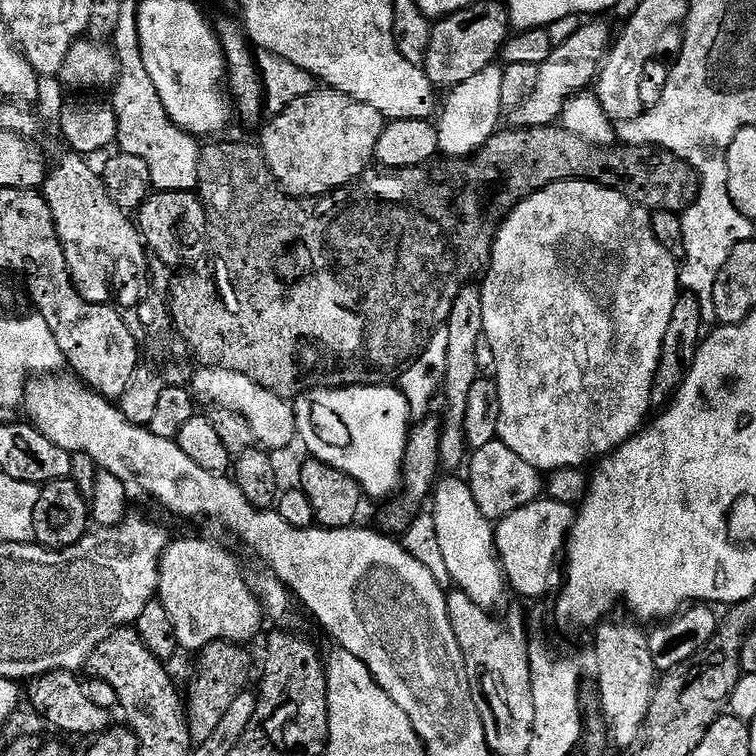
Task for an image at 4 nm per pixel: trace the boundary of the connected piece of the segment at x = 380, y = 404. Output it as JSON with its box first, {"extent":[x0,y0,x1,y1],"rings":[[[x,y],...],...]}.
{"extent":[294,384,410,502],"rings":[[[355,384],[352,388],[314,388],[295,397],[294,407],[298,440],[301,445],[304,443],[308,447],[309,457],[334,466],[334,470],[342,470],[342,474],[354,478],[365,497],[373,496],[379,502],[384,502],[397,495],[402,484],[404,455],[410,431],[408,406],[399,387],[388,384]]]}

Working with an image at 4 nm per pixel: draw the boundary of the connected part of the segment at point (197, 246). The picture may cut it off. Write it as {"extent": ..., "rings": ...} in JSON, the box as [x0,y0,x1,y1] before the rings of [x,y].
{"extent":[138,191,208,270],"rings":[[[153,191],[149,195],[148,201],[138,209],[138,227],[140,235],[144,238],[147,251],[169,270],[175,270],[175,268],[180,268],[176,270],[188,270],[199,265],[205,259],[208,219],[206,218],[204,203],[200,201],[199,195],[195,191]]]}

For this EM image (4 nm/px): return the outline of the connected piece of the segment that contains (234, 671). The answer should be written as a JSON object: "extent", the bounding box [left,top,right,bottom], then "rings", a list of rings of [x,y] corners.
{"extent":[186,640,252,745],"rings":[[[219,640],[200,649],[200,669],[192,680],[188,692],[186,688],[186,711],[188,713],[188,730],[192,735],[193,745],[206,742],[214,729],[222,722],[226,710],[234,703],[234,698],[249,687],[248,679],[252,676],[252,656],[249,649],[242,644],[232,644],[229,640]]]}

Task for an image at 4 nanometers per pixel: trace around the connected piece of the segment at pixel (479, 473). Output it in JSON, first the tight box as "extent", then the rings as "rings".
{"extent":[466,438,546,522],"rings":[[[499,438],[486,442],[486,446],[471,453],[466,464],[466,479],[470,494],[474,494],[474,502],[478,502],[478,510],[482,510],[485,518],[493,522],[541,499],[546,488],[546,480],[540,469],[530,466],[530,462],[525,462],[523,458],[518,458],[518,454],[514,454],[514,450],[510,450],[510,446],[503,444]]]}

